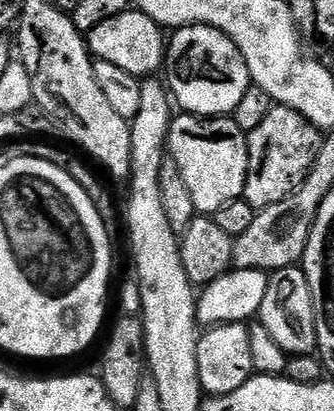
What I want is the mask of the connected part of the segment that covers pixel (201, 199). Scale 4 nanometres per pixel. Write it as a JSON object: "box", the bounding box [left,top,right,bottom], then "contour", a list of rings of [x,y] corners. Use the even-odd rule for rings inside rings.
{"box":[169,115,249,215],"contour":[[[179,115],[171,122],[169,134],[169,157],[177,163],[177,171],[181,171],[181,179],[185,179],[185,187],[193,199],[196,214],[214,215],[225,207],[225,203],[233,203],[243,196],[245,179],[249,171],[249,151],[247,150],[248,134],[237,127],[230,116],[197,117],[194,115]]]}

